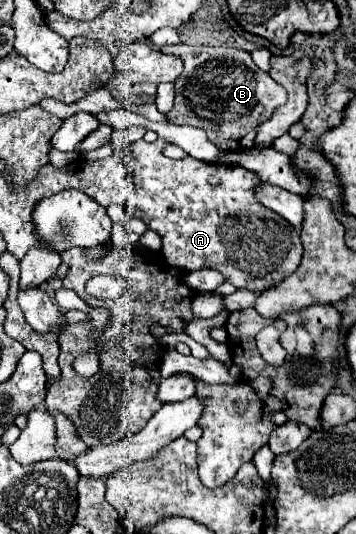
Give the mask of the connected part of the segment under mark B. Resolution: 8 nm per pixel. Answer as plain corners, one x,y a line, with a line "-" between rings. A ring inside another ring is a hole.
175,44
175,46
163,46
161,48
167,54
179,56
183,60
183,72
175,80
175,106
167,114
173,124
189,124
195,128
201,128
207,132
207,138
223,148
223,150
245,150
253,146
253,140
257,136
257,124
263,124
269,120
275,108
285,104
287,98
271,98
271,78
267,72
261,72
249,54
239,52
235,48
211,48
211,46
187,46
187,44

